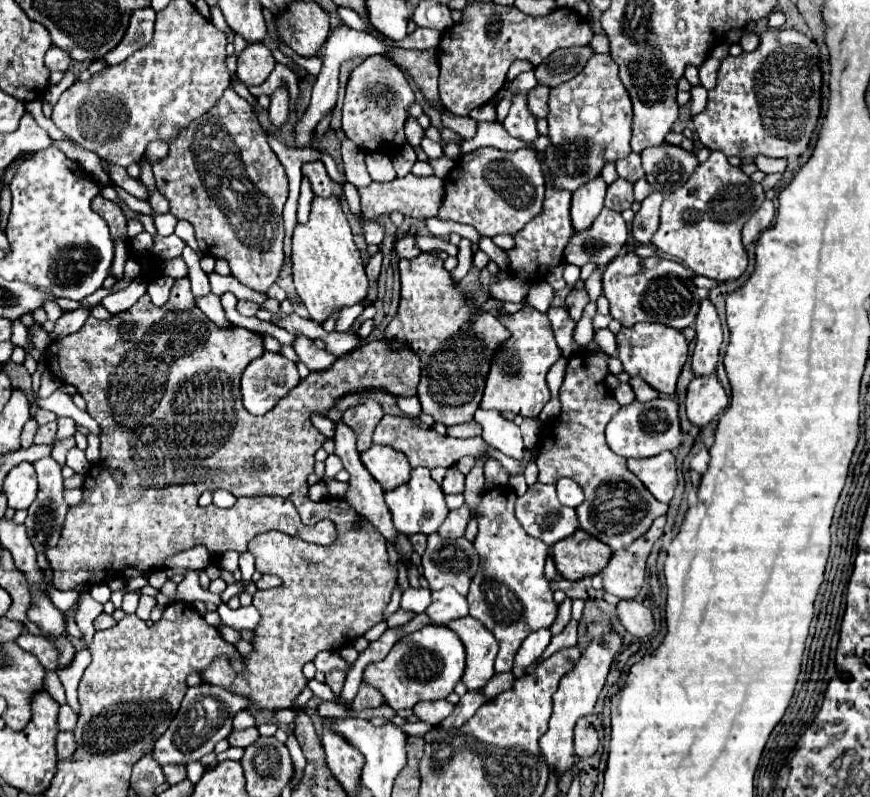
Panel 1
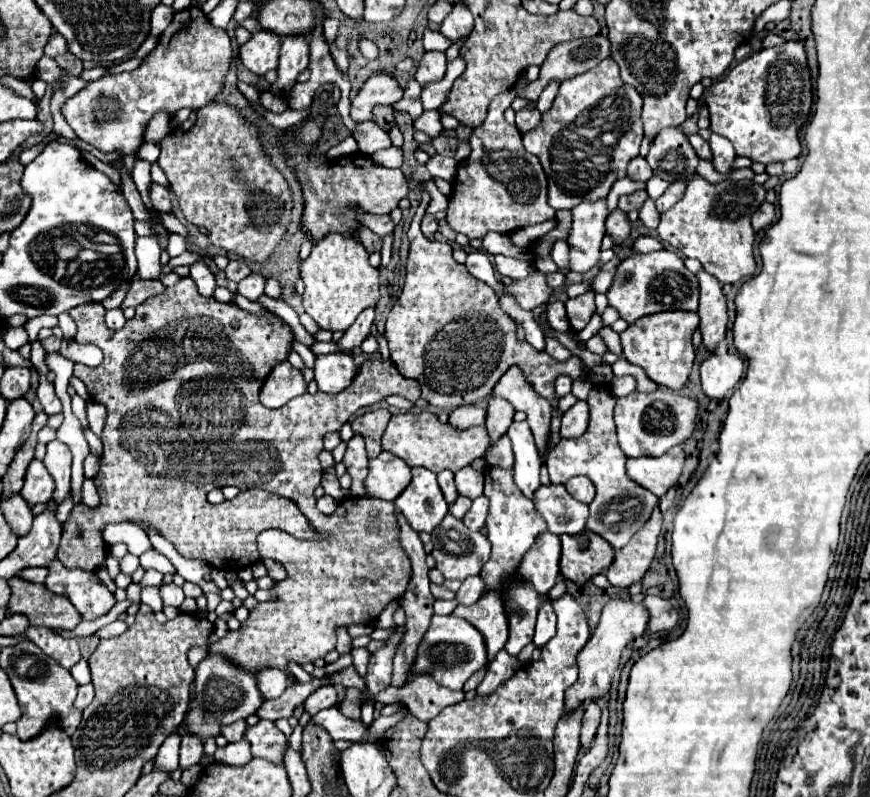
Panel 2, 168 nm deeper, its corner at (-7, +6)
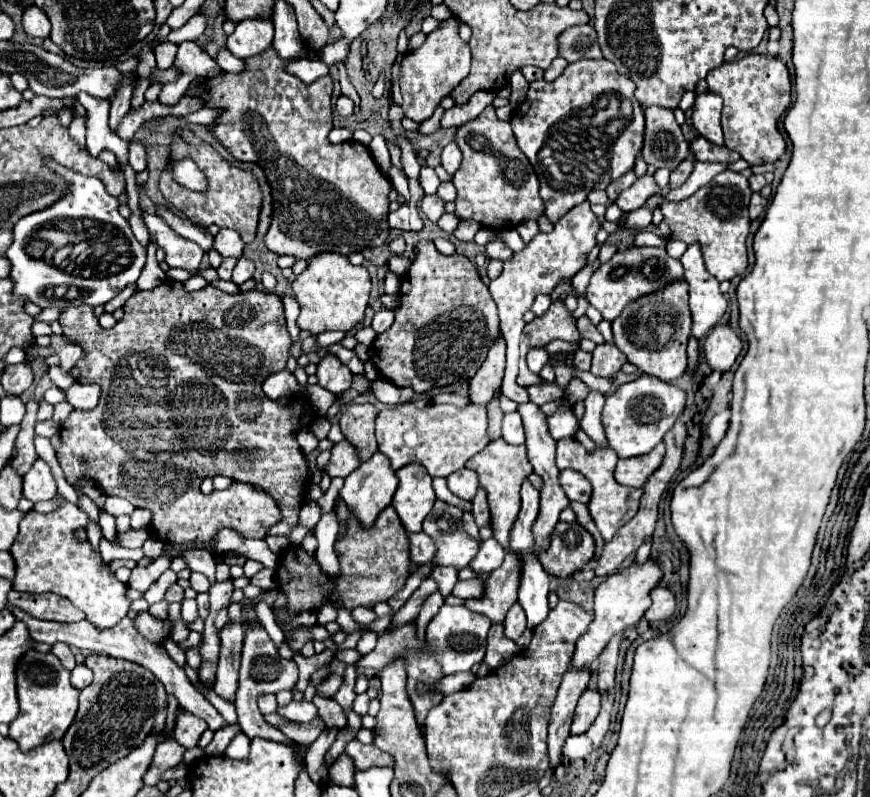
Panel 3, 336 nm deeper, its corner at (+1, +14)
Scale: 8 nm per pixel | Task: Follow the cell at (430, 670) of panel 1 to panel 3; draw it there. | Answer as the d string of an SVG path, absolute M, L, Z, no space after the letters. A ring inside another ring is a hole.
M452 605L440 607L438 615L426 627L426 639L446 675L452 675L458 671L470 671L472 665L482 663L484 653L486 653L486 635L488 635L490 625L492 623L486 615L474 613L464 605L462 607L452 607Z

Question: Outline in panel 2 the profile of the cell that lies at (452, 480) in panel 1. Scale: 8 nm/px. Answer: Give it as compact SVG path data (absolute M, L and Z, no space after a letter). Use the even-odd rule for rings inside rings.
M462 467L456 475L456 489L460 495L468 497L468 499L476 499L482 495L484 489L484 477L480 471L472 469L472 467Z

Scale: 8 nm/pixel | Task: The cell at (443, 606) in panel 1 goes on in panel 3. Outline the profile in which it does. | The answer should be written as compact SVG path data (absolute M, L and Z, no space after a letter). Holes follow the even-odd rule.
M488 539L480 543L480 551L478 555L472 559L470 569L474 569L476 573L490 573L494 569L498 569L504 561L506 551L502 549L502 545L496 539Z

